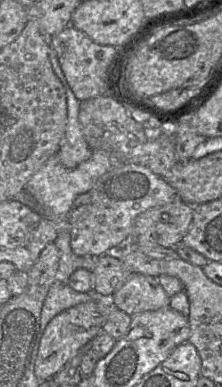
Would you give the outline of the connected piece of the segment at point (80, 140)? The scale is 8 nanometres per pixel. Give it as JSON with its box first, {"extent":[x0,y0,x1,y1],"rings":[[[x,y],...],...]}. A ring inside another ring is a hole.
{"extent":[48,46,92,169],"rings":[[[51,46],[49,47],[48,57],[55,75],[65,89],[67,100],[67,123],[57,152],[58,160],[65,168],[73,169],[89,159],[92,155],[92,150],[83,136],[78,118],[81,101],[75,97],[71,90],[61,69],[56,52]]]}

